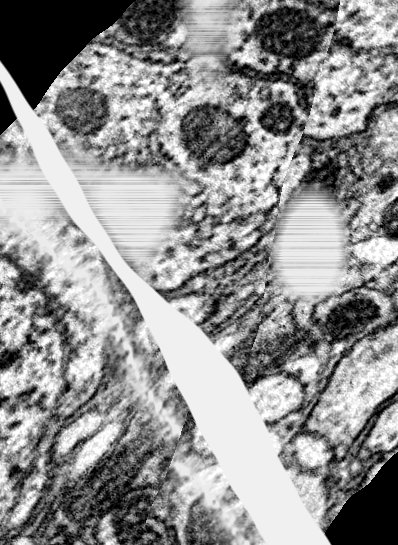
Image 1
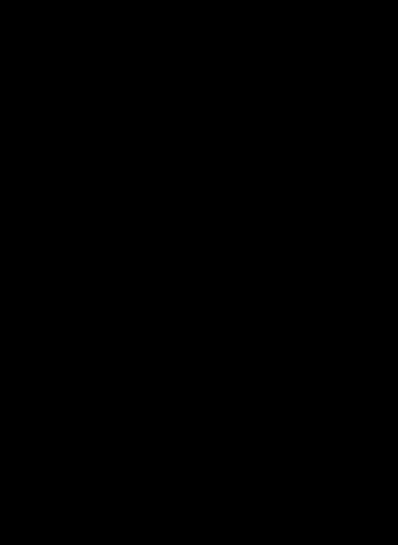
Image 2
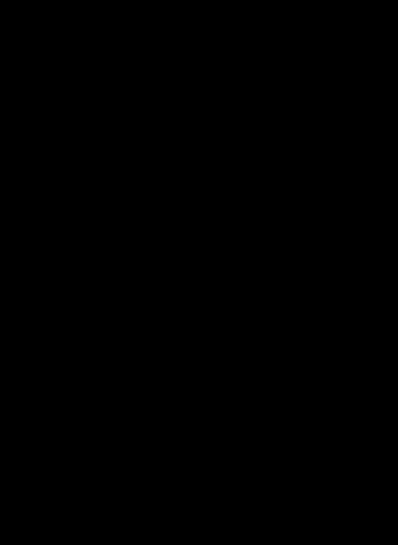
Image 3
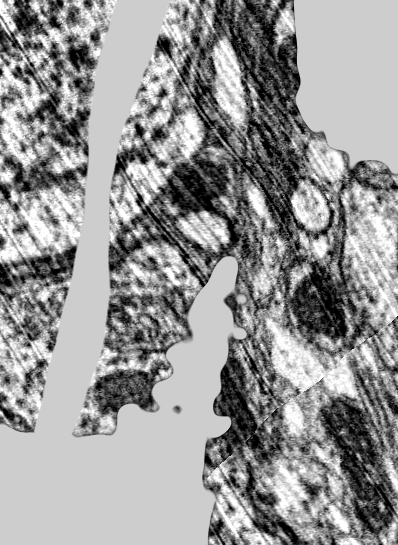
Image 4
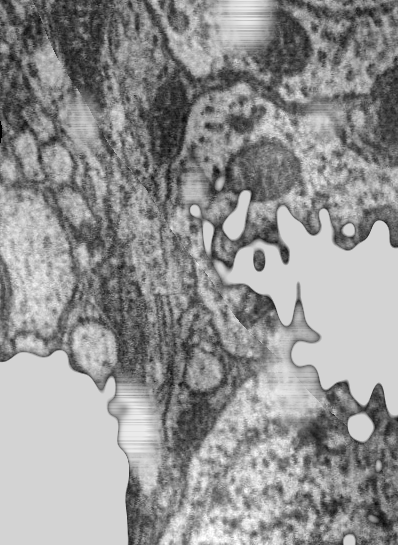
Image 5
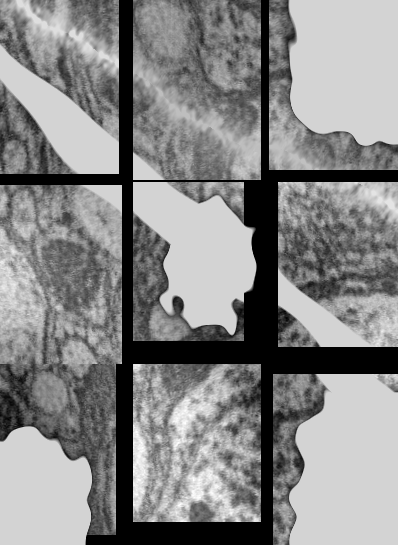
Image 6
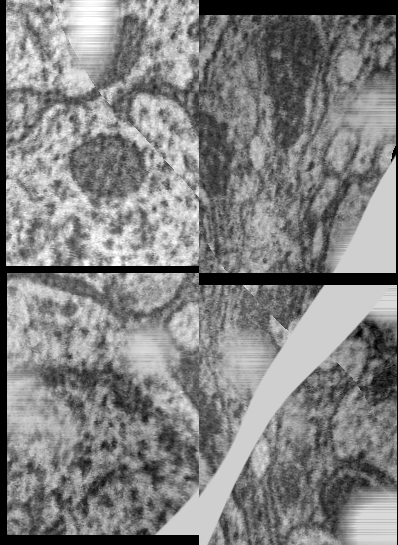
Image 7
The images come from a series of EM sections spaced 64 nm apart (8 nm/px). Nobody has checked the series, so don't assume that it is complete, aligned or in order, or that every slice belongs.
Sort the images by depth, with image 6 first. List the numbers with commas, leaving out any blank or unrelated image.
6, 4, 1, 5, 7

